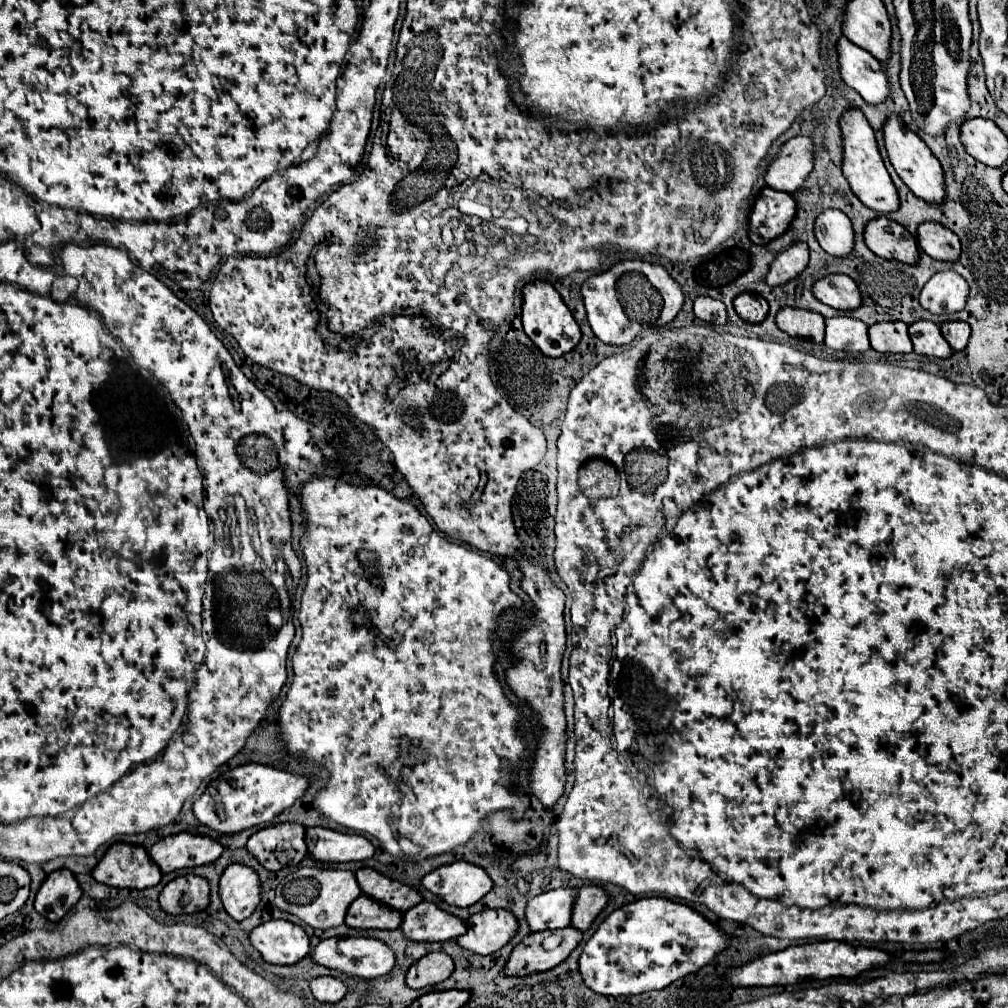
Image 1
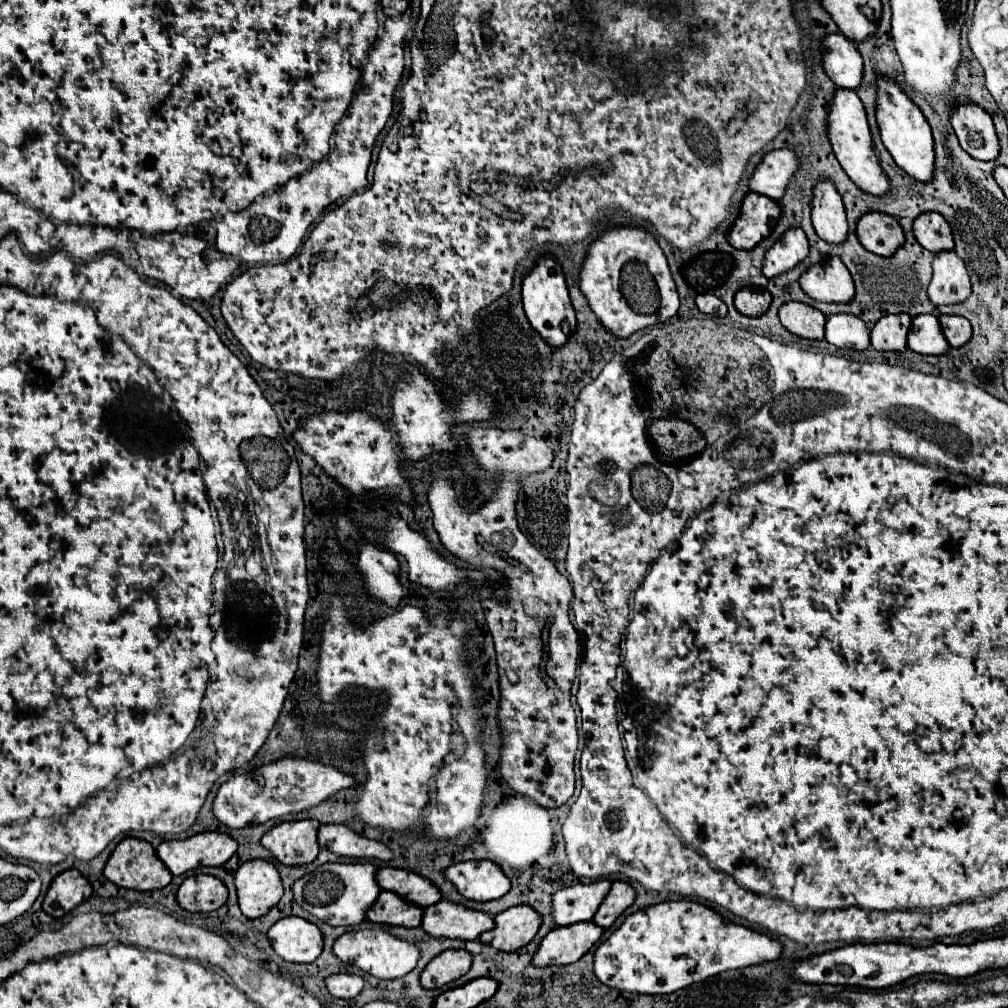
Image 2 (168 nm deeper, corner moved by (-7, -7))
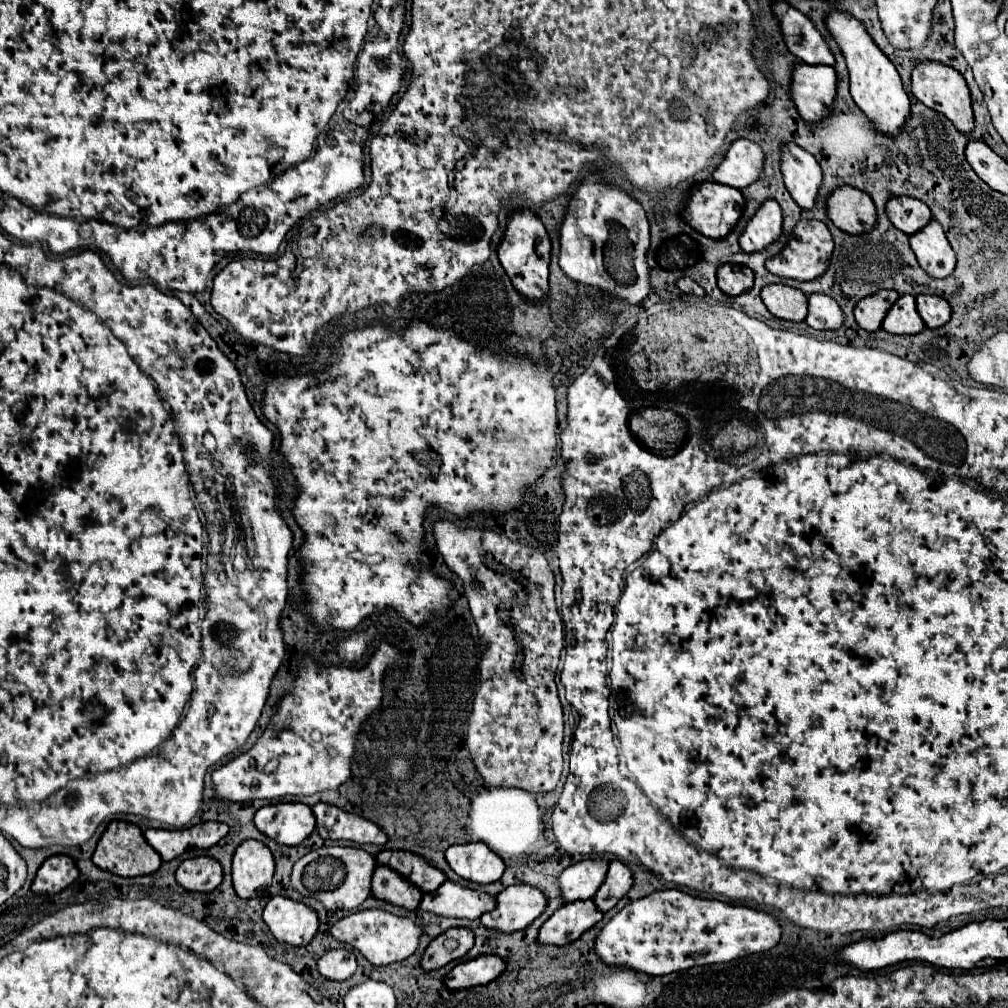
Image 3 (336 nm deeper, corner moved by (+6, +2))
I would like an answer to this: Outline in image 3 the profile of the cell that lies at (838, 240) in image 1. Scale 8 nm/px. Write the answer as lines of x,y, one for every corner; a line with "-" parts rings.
793,142
785,144
781,154
781,172
797,206
801,210
813,210
823,182
823,172
815,156

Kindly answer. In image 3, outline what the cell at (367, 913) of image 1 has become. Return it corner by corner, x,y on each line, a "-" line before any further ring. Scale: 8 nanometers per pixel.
377,866
373,874
371,894
377,900
391,902
395,906
401,906
405,910
417,910
423,892
409,884
405,878
401,878
397,872
393,872
387,866

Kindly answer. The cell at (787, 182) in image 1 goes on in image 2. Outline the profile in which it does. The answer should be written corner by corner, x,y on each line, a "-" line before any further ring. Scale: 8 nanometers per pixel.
790,149
770,151
756,165
752,177
748,179
748,187
758,195
778,201
780,195
784,195
784,189
790,177
794,177
796,169
798,169
798,159
794,151

